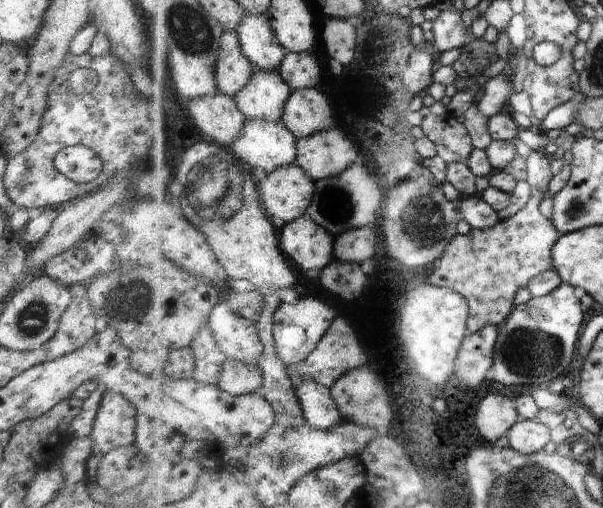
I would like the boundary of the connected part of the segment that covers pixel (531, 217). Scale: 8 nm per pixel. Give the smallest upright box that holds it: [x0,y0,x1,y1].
[431,147,562,333]

